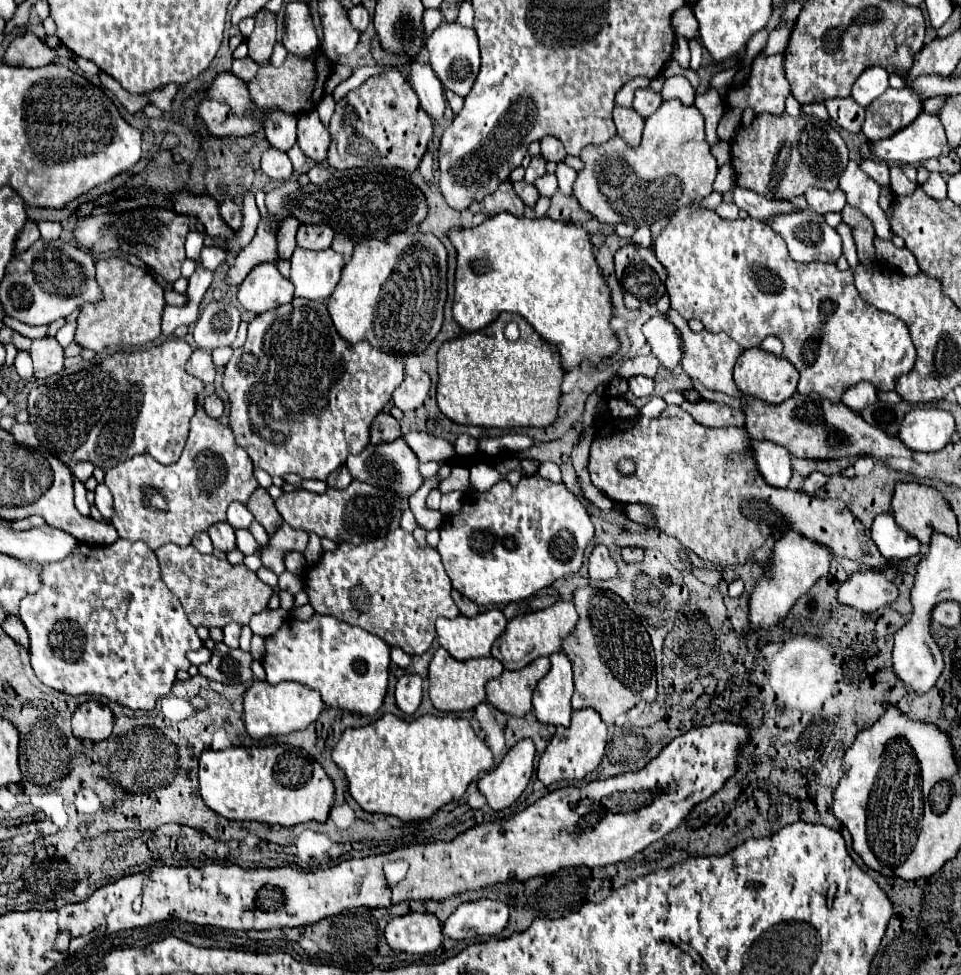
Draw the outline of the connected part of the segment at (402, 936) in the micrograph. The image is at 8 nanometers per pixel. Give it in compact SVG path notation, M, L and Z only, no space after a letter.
M407 913L395 917L385 927L385 939L391 949L407 953L433 953L441 947L441 923L433 913Z

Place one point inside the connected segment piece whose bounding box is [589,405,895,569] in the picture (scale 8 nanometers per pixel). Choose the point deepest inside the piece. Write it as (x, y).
(702, 485)

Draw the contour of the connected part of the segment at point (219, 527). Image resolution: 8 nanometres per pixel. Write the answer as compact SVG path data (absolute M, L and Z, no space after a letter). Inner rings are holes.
M213 523L213 527L209 527L209 537L213 541L213 547L227 553L235 549L235 529L229 523Z

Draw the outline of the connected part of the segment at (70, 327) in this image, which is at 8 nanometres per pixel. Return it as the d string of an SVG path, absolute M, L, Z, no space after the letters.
M75 321L73 323L65 323L59 331L57 331L57 341L61 347L67 347L71 341L73 341L73 335L75 335Z

